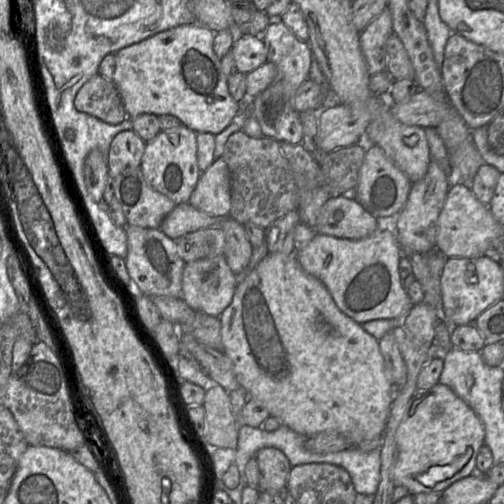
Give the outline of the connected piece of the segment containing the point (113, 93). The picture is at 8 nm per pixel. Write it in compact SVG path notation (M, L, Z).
M99 74L92 76L79 89L74 105L79 112L109 124L119 124L128 117L114 82Z

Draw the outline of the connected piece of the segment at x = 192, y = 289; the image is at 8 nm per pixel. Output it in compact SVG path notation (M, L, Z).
M224 254L185 264L181 298L195 311L220 316L231 303L235 289L235 274Z

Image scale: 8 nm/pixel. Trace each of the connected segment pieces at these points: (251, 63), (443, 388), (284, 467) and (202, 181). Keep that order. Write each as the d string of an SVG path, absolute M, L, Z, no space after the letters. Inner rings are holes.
M247 32L240 33L230 51L236 71L247 74L268 61L268 50L261 36Z
M437 383L429 390L418 390L411 399L407 415L402 419L395 435L398 458L394 467L395 486L403 486L409 495L442 493L454 482L476 472L476 458L484 444L484 426L476 413L448 386Z
M265 447L257 451L260 492L283 493L292 468L285 454L277 448Z
M223 158L201 172L189 203L215 217L228 217L231 208L230 174Z

